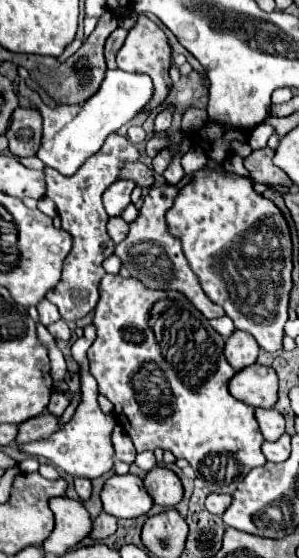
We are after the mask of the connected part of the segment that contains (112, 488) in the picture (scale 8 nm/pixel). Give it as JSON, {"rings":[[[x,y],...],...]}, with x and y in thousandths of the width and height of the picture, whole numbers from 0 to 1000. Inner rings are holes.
{"rings":[[[381,851],[348,866],[341,876],[348,916],[395,930],[448,930],[488,923],[508,909],[482,866],[455,851]]]}

